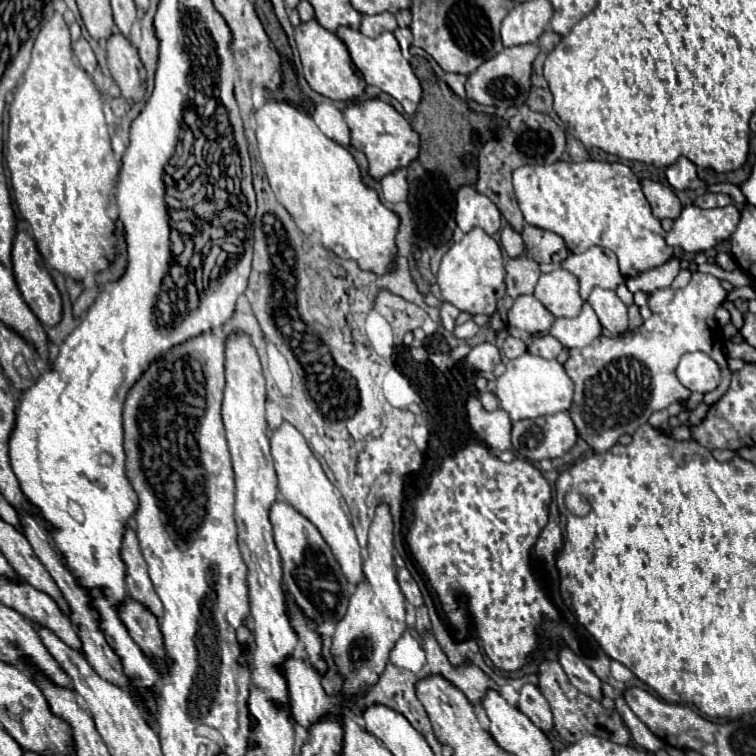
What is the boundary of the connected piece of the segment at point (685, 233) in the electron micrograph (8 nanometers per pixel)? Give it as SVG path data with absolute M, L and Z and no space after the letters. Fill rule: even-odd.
M735 204L711 210L685 206L667 234L667 244L673 248L683 248L685 252L703 252L727 240L737 224L739 210Z

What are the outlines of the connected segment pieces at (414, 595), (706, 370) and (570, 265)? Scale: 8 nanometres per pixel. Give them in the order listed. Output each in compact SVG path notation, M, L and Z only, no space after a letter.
M401 568L399 574L397 574L397 580L399 580L399 586L407 598L407 602L415 604L415 606L423 606L423 596L421 596L421 590L417 586L417 582L413 580L413 576L409 574L407 568Z
M691 352L681 358L681 362L677 366L677 378L691 392L705 394L719 386L721 368L705 352Z
M591 246L583 254L569 254L561 266L579 278L583 300L587 300L595 286L615 290L625 282L625 276L619 272L617 256L603 246Z

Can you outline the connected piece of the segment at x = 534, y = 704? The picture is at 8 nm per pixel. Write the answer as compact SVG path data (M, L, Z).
M525 684L519 692L519 710L535 722L541 730L551 730L553 728L553 718L551 710L545 702L545 696L539 692L535 684Z

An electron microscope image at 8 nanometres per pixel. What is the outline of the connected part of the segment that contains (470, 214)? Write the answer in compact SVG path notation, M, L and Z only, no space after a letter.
M473 186L459 188L455 220L463 232L469 232L471 228L483 228L493 236L501 228L501 214L497 206L485 194L479 194Z

